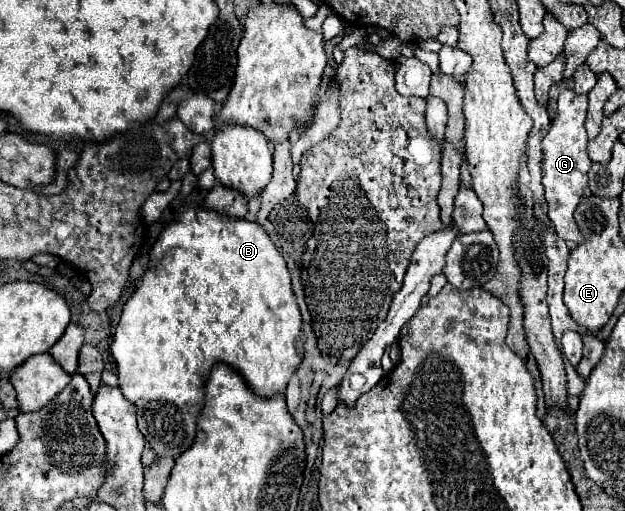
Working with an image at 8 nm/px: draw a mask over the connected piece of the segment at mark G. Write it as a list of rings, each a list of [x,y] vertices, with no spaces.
[[[561,92],[557,118],[553,120],[547,136],[543,138],[543,186],[545,200],[549,204],[549,218],[555,226],[559,238],[581,244],[583,236],[575,224],[575,208],[587,190],[587,172],[591,160],[587,156],[587,131],[585,120],[587,113],[587,96],[577,96],[575,92]]]

